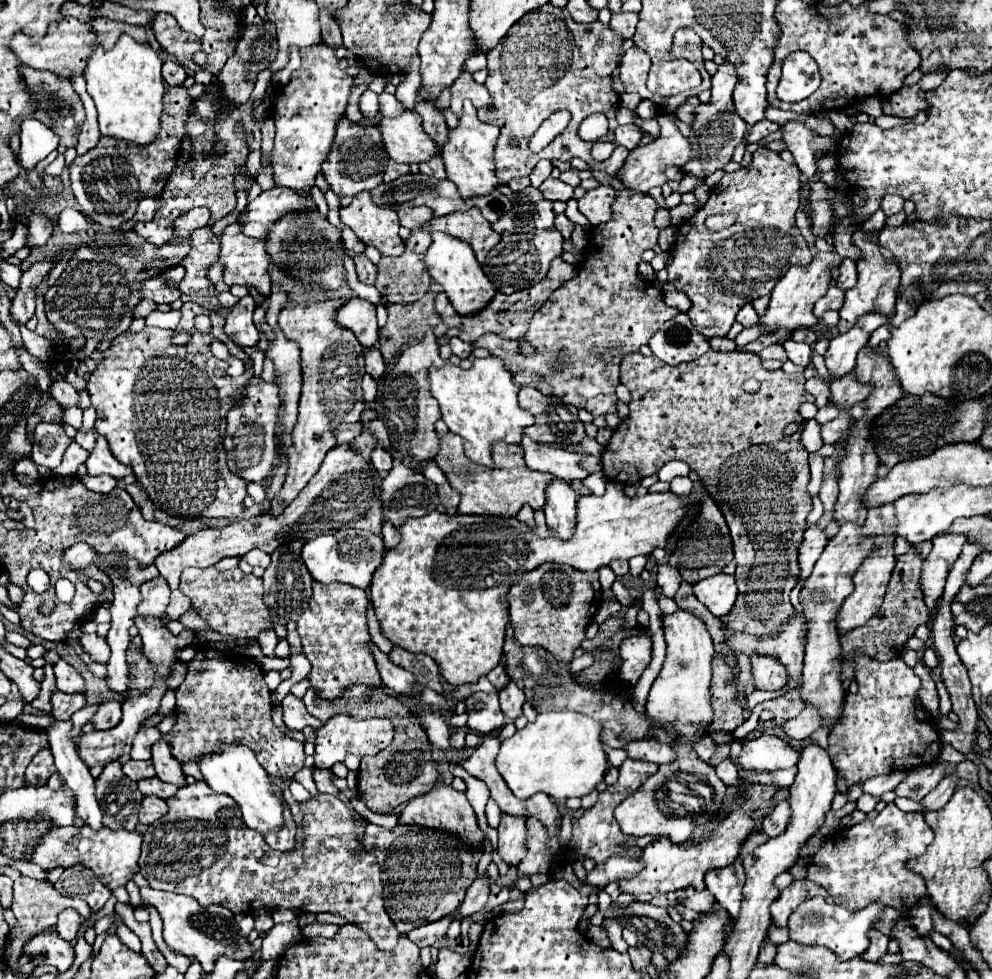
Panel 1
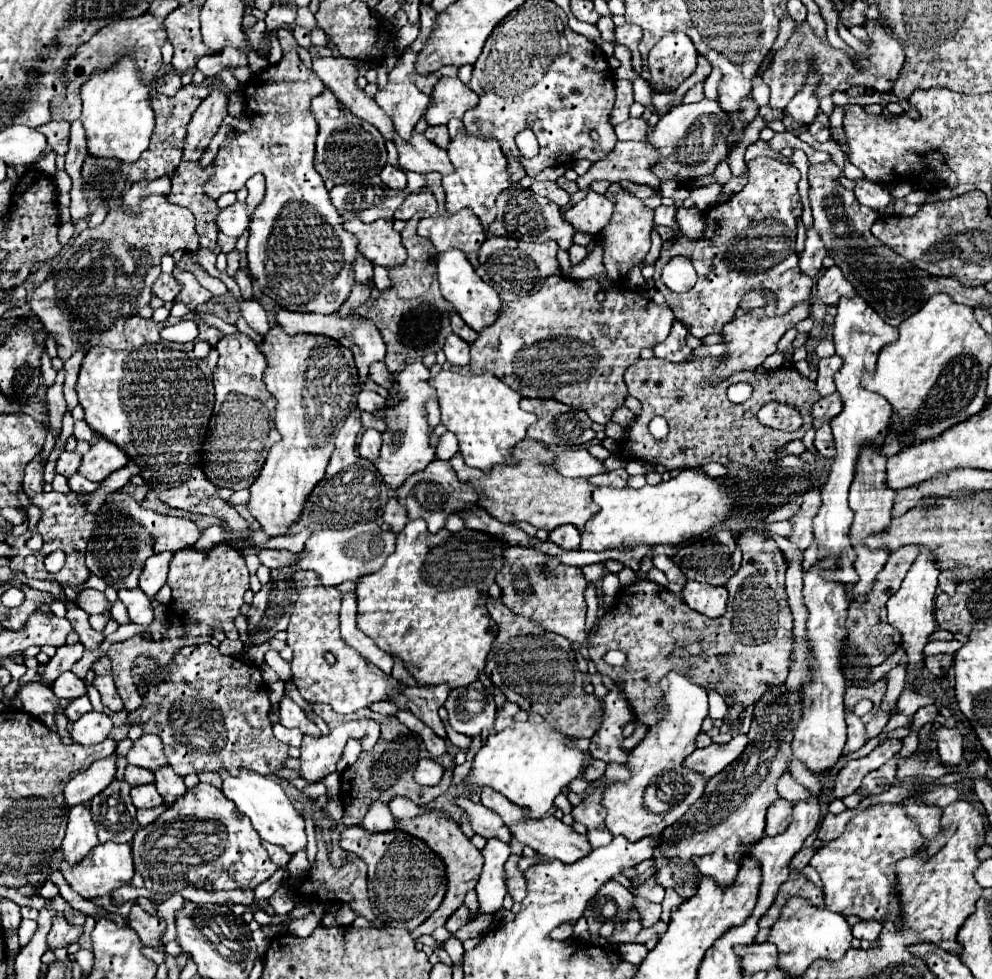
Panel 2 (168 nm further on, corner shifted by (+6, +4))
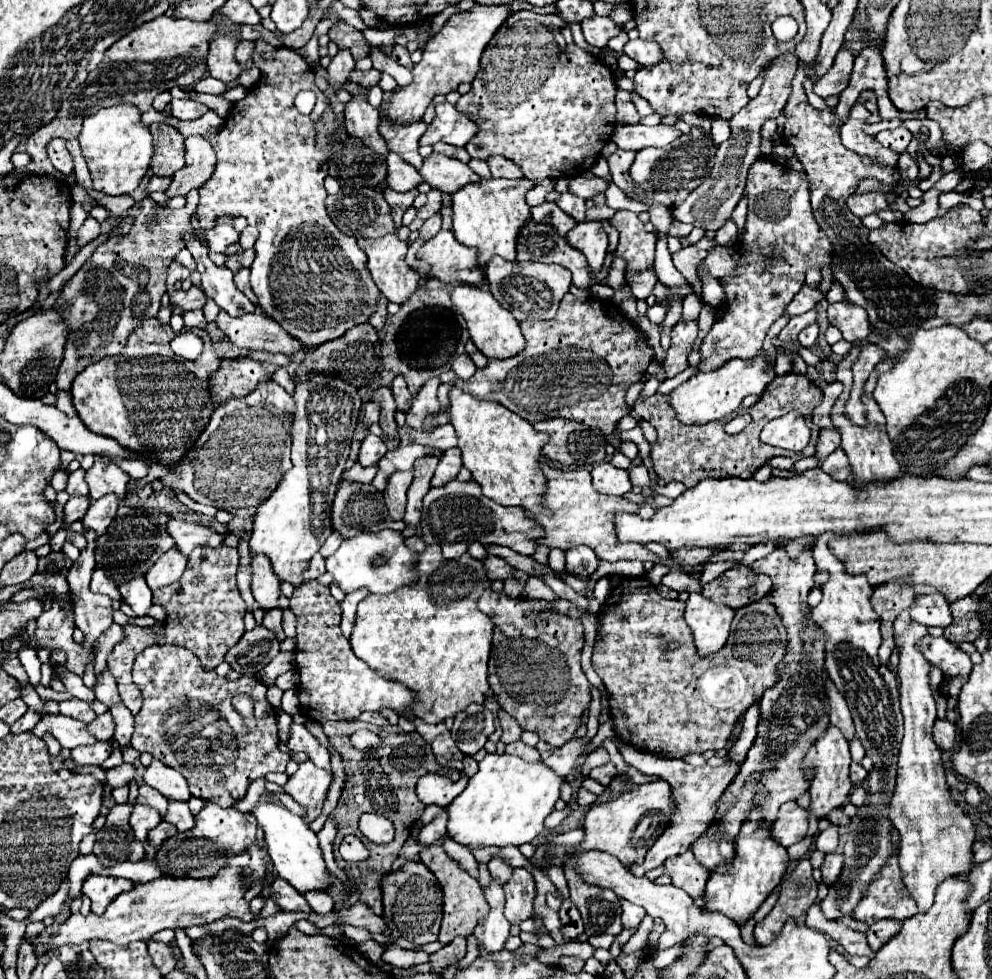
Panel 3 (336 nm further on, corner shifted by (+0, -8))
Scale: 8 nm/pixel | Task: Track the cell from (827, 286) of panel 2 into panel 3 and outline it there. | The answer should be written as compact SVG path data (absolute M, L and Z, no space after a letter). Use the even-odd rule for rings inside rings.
M834 302L828 306L828 320L832 326L840 328L844 338L850 342L868 338L870 334L870 322L862 306L850 302Z

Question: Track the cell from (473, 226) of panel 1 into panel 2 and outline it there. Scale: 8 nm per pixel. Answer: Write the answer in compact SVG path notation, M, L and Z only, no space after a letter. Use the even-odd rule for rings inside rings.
M460 210L458 214L434 214L422 218L418 224L418 234L426 236L438 254L452 248L462 250L470 264L478 268L476 252L486 240L486 232L472 212Z

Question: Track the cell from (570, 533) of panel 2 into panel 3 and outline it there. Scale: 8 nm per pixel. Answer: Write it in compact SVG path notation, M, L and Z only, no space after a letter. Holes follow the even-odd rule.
M588 546L566 550L566 572L576 576L590 576L598 566L598 556Z

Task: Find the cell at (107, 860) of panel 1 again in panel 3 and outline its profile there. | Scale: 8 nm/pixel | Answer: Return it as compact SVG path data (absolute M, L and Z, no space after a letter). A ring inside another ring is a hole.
M90 876L84 886L84 896L92 900L92 912L104 914L106 906L122 892L134 888L132 880L114 878L114 876Z

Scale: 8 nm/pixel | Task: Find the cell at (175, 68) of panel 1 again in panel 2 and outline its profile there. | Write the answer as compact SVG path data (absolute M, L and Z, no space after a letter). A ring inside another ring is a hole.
M164 72L162 76L158 76L156 80L156 90L160 94L166 94L166 96L174 96L178 90L182 88L180 84L180 74L178 72Z

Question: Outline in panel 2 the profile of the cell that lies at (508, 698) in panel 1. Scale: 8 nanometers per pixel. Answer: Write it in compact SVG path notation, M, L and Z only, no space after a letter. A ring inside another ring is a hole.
M506 702L504 708L498 710L498 716L496 716L496 724L494 724L496 732L502 732L502 730L506 730L506 728L512 728L512 726L514 726L514 714L516 714L518 710L520 710L520 708L518 708L516 704Z

